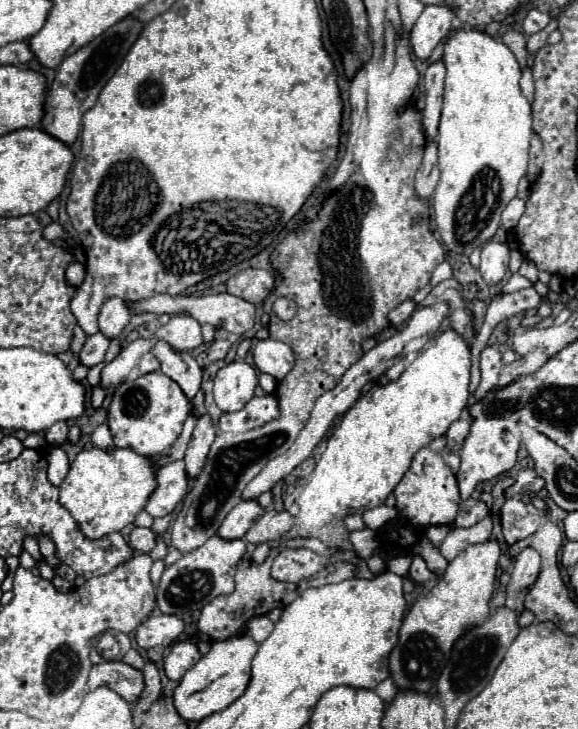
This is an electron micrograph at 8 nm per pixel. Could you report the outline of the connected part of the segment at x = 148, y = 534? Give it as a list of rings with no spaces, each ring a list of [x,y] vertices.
[[[135,527],[129,536],[129,546],[137,552],[149,554],[155,548],[155,534],[151,528]]]

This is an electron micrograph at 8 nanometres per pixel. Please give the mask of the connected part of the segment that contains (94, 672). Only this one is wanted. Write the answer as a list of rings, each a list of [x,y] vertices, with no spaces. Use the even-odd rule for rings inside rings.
[[[113,660],[113,662],[95,664],[91,668],[87,686],[91,690],[95,690],[99,686],[107,686],[107,688],[115,690],[129,704],[135,704],[139,700],[143,688],[145,688],[145,682],[143,682],[141,670],[129,666],[121,660]]]

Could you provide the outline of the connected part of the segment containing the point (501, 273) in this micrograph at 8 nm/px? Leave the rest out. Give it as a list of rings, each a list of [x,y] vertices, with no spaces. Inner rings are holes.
[[[491,240],[481,248],[479,272],[481,272],[483,280],[489,286],[499,284],[507,276],[507,266],[509,266],[509,248],[507,248],[507,244],[499,244],[499,242]]]

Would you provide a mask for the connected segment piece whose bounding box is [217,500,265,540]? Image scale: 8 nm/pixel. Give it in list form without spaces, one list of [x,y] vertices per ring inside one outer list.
[[[241,500],[223,520],[221,528],[219,528],[219,536],[223,536],[225,540],[233,540],[233,538],[243,538],[247,534],[247,530],[259,520],[259,516],[263,516],[263,508],[259,506],[257,500]]]

